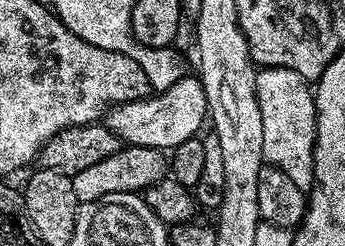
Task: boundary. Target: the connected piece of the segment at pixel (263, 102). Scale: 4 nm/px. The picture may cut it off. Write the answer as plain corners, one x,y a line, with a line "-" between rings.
263,68
255,76
258,105
264,123
264,161
288,175
297,188
310,191
315,183
316,106
310,83
288,68

